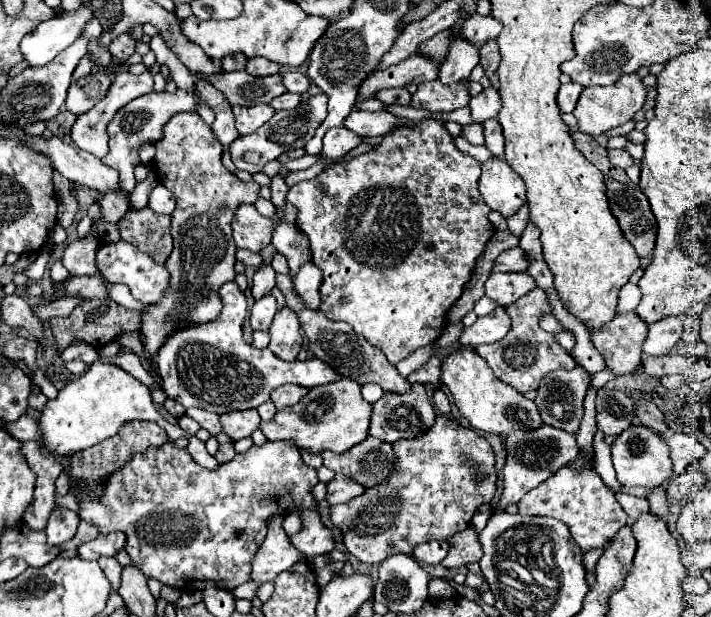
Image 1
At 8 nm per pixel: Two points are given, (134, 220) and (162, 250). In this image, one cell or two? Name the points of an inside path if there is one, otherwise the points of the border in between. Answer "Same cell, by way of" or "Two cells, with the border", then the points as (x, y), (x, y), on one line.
Same cell, by way of (142, 230)

